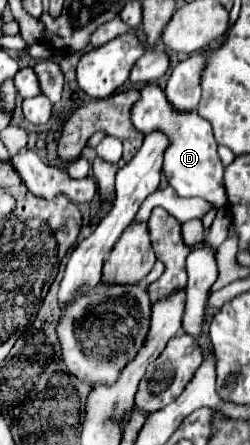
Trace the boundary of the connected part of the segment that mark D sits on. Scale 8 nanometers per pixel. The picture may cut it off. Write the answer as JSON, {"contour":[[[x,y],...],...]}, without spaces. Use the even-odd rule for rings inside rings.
{"contour":[[[146,85],[142,91],[140,101],[132,109],[132,123],[144,135],[158,130],[167,134],[170,147],[164,155],[164,175],[168,183],[180,197],[200,197],[214,207],[224,207],[226,191],[224,191],[224,165],[216,153],[216,139],[212,135],[212,127],[206,119],[202,119],[196,111],[178,113],[168,103],[164,91],[158,85]]]}

